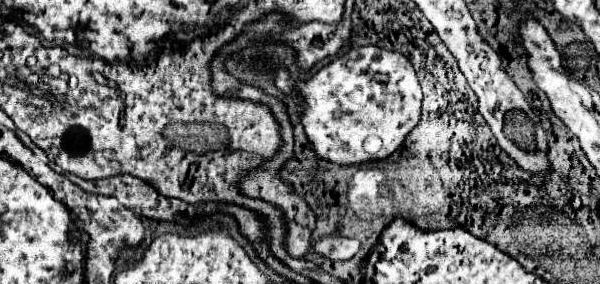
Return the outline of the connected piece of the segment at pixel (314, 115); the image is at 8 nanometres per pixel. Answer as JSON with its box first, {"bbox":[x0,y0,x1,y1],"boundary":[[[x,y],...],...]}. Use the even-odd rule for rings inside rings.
{"bbox":[274,46,422,166],"boundary":[[[378,46],[350,48],[338,60],[332,60],[330,64],[320,68],[316,76],[306,82],[294,79],[284,68],[278,68],[274,84],[280,92],[294,94],[304,100],[300,122],[304,126],[304,134],[308,138],[308,144],[312,146],[312,152],[318,156],[318,160],[328,160],[338,166],[360,166],[388,158],[404,142],[408,132],[420,122],[422,88],[410,60],[400,52],[384,50]]]}

